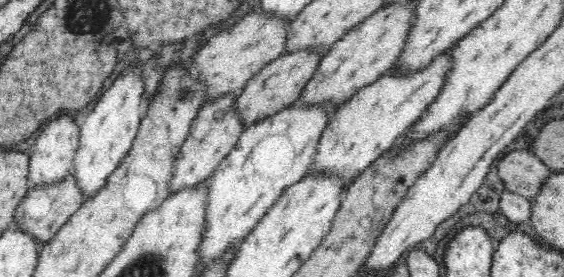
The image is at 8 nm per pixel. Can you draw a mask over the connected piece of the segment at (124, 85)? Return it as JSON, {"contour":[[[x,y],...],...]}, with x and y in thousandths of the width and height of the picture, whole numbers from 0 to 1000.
{"contour":[[[234,238],[216,274],[209,274],[199,310],[177,347],[163,404],[142,458],[138,534],[135,534],[133,606],[128,625],[138,643],[151,722],[172,697],[184,668],[193,625],[213,592],[222,552],[234,527],[234,509],[248,455],[255,339],[252,245]]]}

